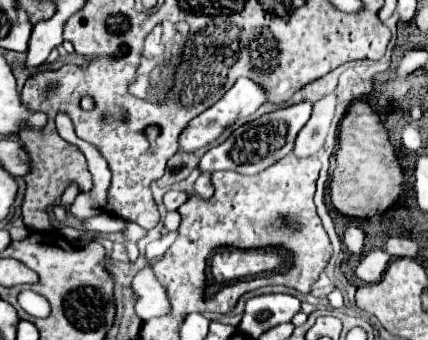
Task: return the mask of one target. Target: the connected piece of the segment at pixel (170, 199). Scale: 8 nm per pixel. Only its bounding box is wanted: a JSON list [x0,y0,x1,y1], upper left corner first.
[164,190,186,210]

